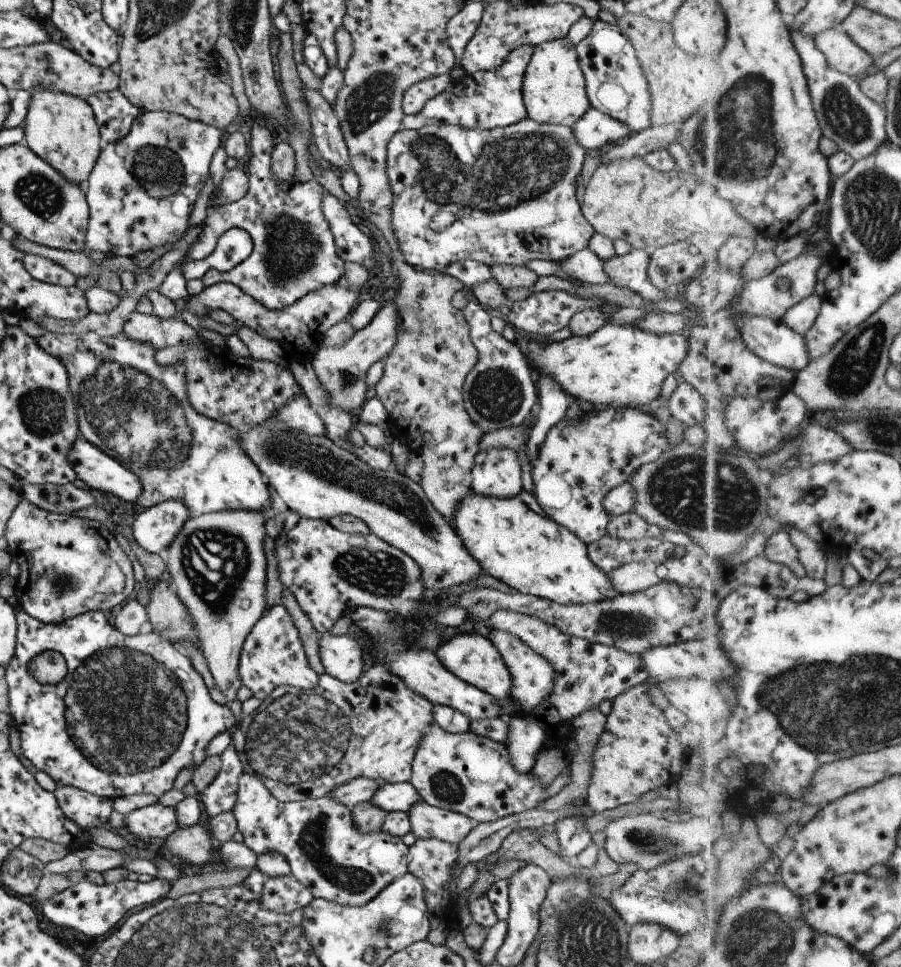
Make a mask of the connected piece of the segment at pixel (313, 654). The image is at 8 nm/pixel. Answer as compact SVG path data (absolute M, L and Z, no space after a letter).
M285 588L282 590L281 605L285 607L285 610L287 610L289 616L292 618L295 628L298 630L309 666L318 676L323 674L324 668L318 655L318 640L320 639L320 635L297 604L296 598Z

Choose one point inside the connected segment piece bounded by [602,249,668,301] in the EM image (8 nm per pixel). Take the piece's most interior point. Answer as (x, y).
(628, 270)

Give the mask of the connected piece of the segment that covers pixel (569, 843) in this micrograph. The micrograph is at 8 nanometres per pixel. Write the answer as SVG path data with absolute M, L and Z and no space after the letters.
M587 816L559 817L555 822L554 831L560 846L559 856L573 856L579 854L583 848L591 843L590 832L584 827Z

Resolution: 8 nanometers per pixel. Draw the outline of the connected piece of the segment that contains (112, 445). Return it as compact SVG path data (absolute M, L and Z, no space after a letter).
M44 331L33 340L44 353L57 357L66 370L79 434L140 480L141 492L133 502L148 509L169 499L179 499L193 517L226 510L254 510L269 515L268 485L259 469L241 450L239 433L228 424L212 421L193 410L188 403L185 371L180 360L174 365L158 365L153 348L135 343L121 332L101 338L91 331L82 335Z

